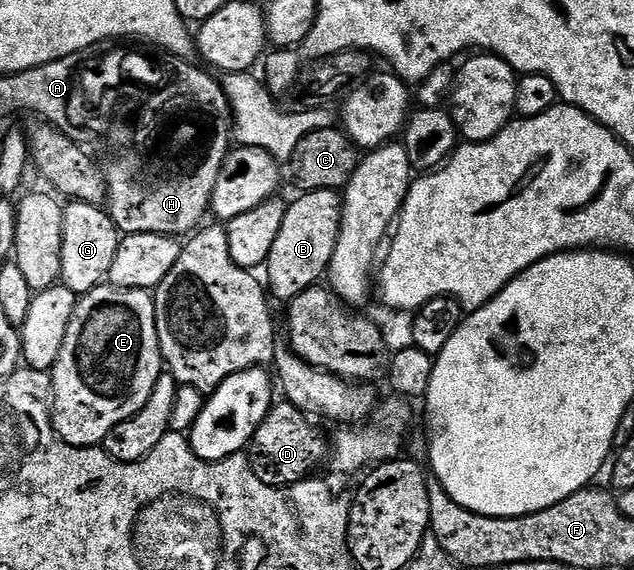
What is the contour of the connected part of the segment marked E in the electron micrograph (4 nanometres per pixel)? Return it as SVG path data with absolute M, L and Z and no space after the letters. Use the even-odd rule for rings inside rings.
M112 284L96 286L87 298L88 301L94 302L94 306L89 319L85 322L85 327L81 330L81 339L77 342L77 355L69 354L70 352L62 353L61 361L51 371L54 381L51 394L52 397L57 397L51 402L51 417L58 438L69 446L100 447L105 437L116 426L123 424L129 418L134 418L158 393L161 366L163 370L161 334L157 331L159 306L150 291L119 288Z

